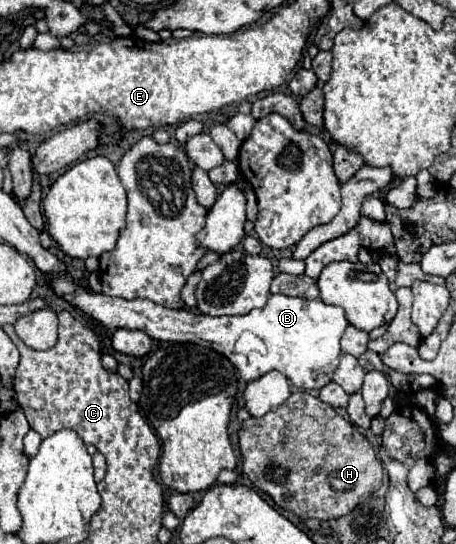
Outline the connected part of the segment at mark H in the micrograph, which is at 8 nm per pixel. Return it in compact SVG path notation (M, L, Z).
M293 392L279 410L261 418L249 418L239 428L239 450L243 472L251 484L269 494L273 502L285 510L293 510L299 518L335 520L349 514L355 506L367 502L383 482L383 466L371 442L357 432L353 424L343 420L329 404L307 392Z

